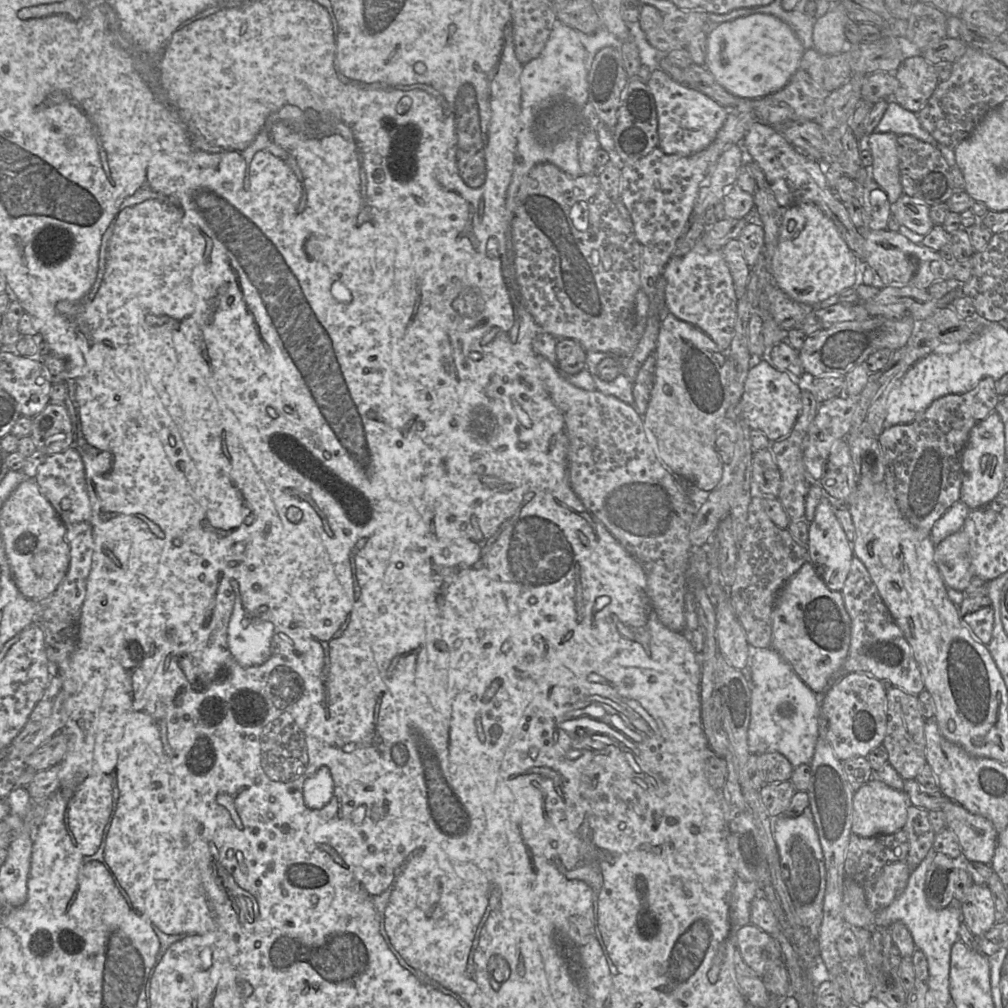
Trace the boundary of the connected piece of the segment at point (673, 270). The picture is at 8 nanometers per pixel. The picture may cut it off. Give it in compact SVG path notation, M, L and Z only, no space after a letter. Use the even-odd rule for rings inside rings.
M698 239L687 254L669 259L663 277L666 310L704 332L721 350L728 350L734 337L738 299L721 250L709 250Z

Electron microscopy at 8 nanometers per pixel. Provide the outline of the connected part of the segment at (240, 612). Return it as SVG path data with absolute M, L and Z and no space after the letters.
M235 599L228 625L228 646L234 659L244 667L265 663L271 652L273 626L266 619L248 611Z

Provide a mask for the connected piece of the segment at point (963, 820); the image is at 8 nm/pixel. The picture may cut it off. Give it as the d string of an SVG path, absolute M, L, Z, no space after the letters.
M950 801L942 811L946 817L947 827L957 836L962 854L969 860L991 865L997 844L998 831L987 818L972 814L960 804Z

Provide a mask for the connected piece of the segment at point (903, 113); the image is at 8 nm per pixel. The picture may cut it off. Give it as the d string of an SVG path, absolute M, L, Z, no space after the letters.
M896 101L888 102L888 107L880 123L874 129L874 132L892 132L897 136L914 136L915 138L926 142L938 149L951 169L956 165L954 150L938 142L929 132L927 132L922 127L916 113L906 110Z

